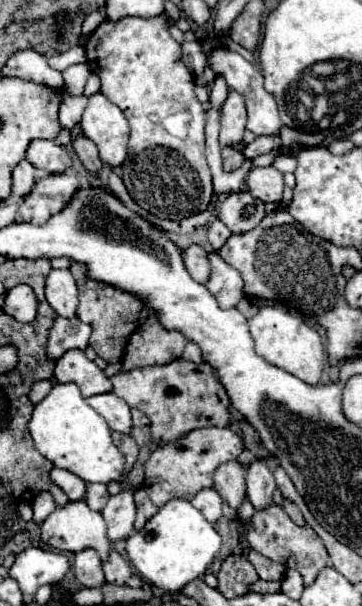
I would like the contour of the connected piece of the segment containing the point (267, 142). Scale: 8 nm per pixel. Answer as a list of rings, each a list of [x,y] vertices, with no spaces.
[[[274,135],[274,137],[256,137],[250,145],[244,147],[244,155],[248,159],[254,159],[254,157],[258,157],[262,153],[270,153],[270,151],[280,149],[280,147],[282,147],[282,141],[280,141],[278,135]]]

